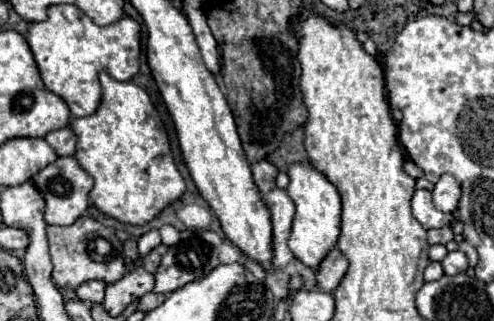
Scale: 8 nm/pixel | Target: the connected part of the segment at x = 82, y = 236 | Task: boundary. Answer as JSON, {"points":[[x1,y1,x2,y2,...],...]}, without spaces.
{"points":[[89,216,77,218,71,226,49,226,49,256,53,262,51,278,59,288,75,290,87,280,103,280,107,284,113,284,121,280,127,272,125,260,123,260,123,244,115,236,115,232,97,220]]}

